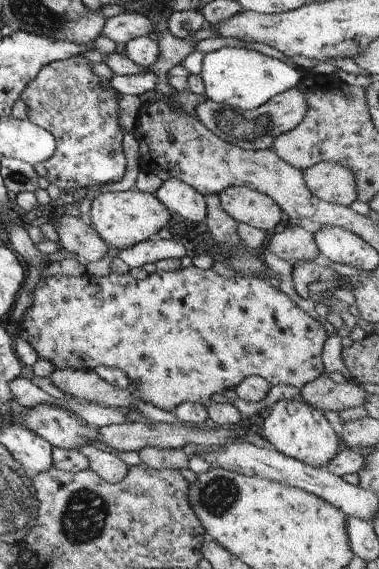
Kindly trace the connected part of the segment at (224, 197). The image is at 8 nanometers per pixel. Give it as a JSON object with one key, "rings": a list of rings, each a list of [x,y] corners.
{"rings":[[[230,186],[219,191],[222,209],[234,221],[271,232],[280,221],[281,209],[268,197],[246,186]]]}

